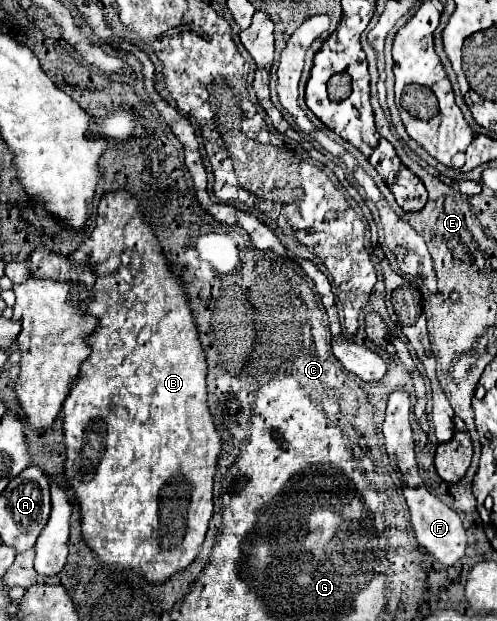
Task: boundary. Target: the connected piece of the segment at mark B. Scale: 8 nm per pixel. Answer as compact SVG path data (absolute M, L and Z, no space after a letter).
M127 190L119 192L107 192L97 208L97 224L87 240L79 244L79 248L69 256L73 262L81 264L87 262L95 268L97 280L93 286L93 300L87 308L87 314L99 318L99 326L89 336L91 354L79 368L79 376L75 378L75 384L71 384L71 392L67 400L63 402L63 432L65 432L65 448L67 448L67 460L65 460L65 474L67 474L67 486L75 490L75 498L81 506L83 516L83 540L89 548L93 548L99 556L99 560L109 568L129 568L137 570L145 576L149 582L165 582L171 574L187 568L195 556L199 554L199 548L203 544L209 518L213 516L213 478L217 472L217 462L221 456L221 434L213 424L213 416L207 408L207 360L203 346L199 342L199 332L189 308L187 292L183 290L179 274L169 264L167 256L163 254L163 248L159 244L159 238L155 236L155 230L149 226L145 212L141 210L141 200L133 196Z

